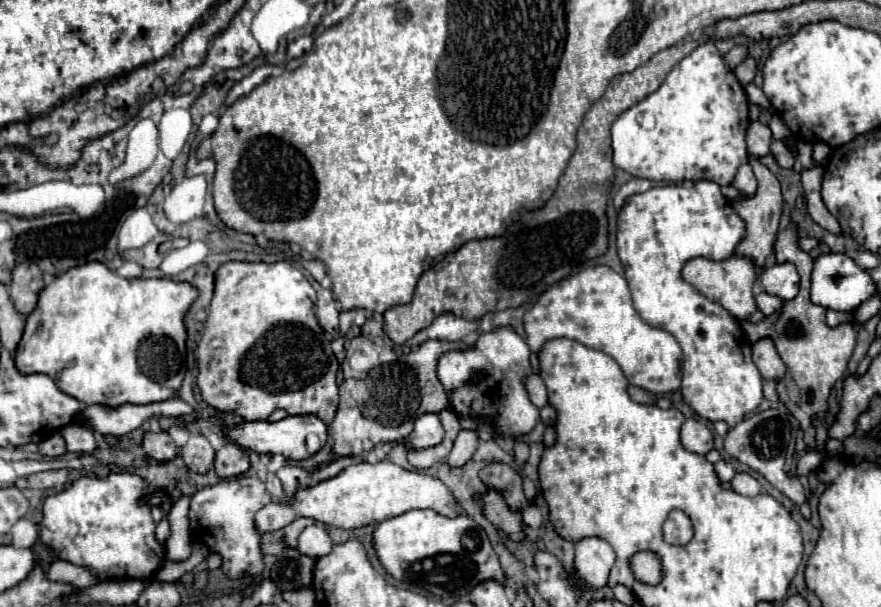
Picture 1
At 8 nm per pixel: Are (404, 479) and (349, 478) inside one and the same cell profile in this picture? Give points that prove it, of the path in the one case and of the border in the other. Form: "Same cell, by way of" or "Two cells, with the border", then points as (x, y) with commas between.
Same cell, by way of (382, 480)

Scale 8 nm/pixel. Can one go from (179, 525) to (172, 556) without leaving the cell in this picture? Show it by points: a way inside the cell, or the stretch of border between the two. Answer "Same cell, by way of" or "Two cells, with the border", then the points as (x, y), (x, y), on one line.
Same cell, by way of (179, 541)

